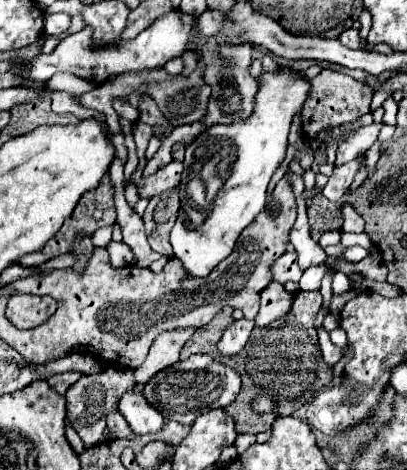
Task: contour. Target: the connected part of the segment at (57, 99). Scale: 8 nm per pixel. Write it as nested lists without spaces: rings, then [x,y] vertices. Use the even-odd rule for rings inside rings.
[[[57,91],[54,92],[52,97],[51,109],[56,113],[72,113],[76,115],[79,119],[85,119],[87,116],[93,116],[101,124],[101,113],[80,106],[76,103],[75,97],[71,96],[67,92]]]

